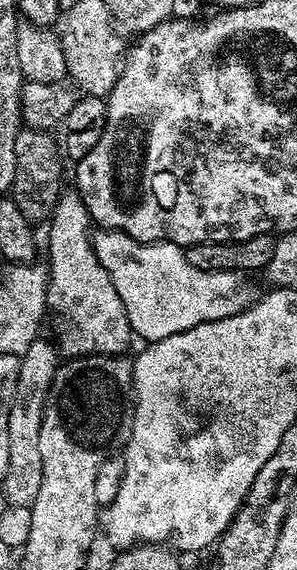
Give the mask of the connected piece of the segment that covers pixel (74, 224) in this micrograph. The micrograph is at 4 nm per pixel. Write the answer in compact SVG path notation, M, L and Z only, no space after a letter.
M65 191L50 217L46 269L47 307L51 315L56 315L59 351L68 358L118 356L127 353L128 343L134 340L122 298L118 298L118 290L114 290L110 274L106 274L92 249L93 235L94 228L84 199L75 191Z

